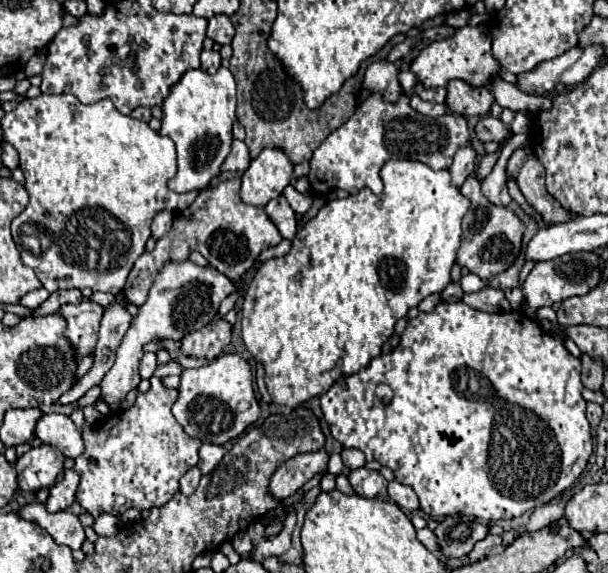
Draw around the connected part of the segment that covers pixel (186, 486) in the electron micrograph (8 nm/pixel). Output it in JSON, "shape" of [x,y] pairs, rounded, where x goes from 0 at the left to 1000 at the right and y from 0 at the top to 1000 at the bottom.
{"shape":[[[319,813],[319,817],[313,817],[299,834],[296,834],[296,859],[299,862],[306,862],[306,866],[313,866],[319,855],[322,855],[322,848],[326,848],[326,841],[329,841],[329,820]]]}

